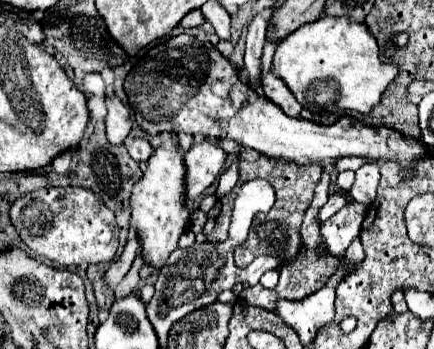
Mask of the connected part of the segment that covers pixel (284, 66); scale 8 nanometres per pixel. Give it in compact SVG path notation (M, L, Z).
M319 17L313 23L301 25L279 43L271 69L311 113L335 113L347 109L369 113L399 73L397 63L381 61L379 43L369 33L369 27L345 17Z

